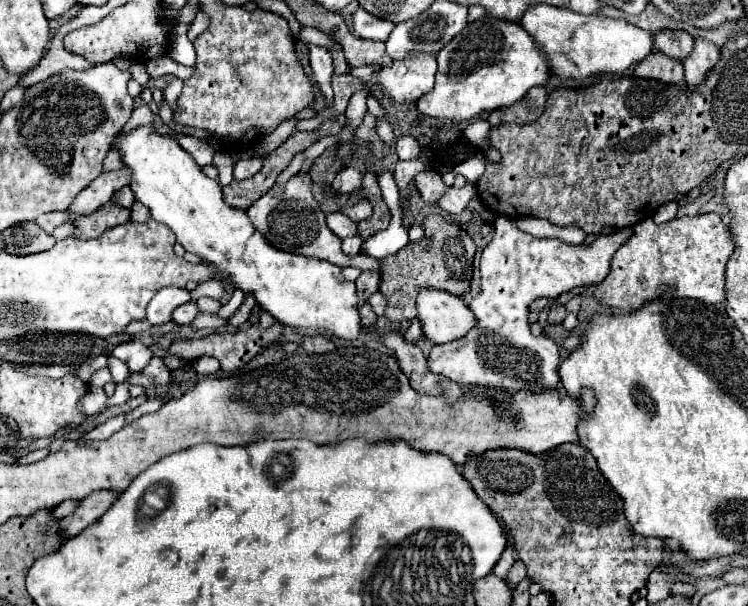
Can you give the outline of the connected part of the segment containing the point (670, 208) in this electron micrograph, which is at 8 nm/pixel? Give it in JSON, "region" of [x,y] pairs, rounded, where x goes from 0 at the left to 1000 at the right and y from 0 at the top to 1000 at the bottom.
{"region":[[[897,333],[897,337],[889,337],[886,343],[881,343],[878,350],[876,350],[876,356],[873,356],[873,366],[878,366],[878,370],[886,370],[886,366],[894,366],[894,363],[900,363],[902,360],[902,353],[905,353],[905,333]]]}

